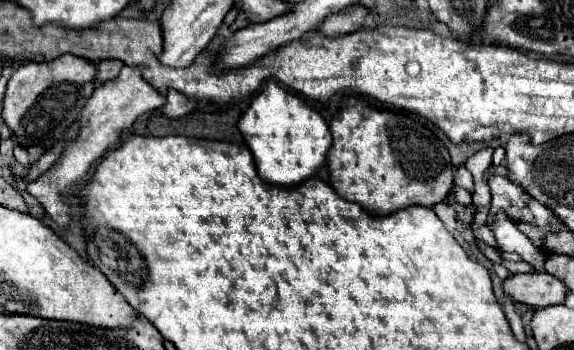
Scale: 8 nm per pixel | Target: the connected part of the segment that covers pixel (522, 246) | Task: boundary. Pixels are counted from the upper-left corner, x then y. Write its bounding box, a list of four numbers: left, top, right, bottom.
[490,211,544,271]

